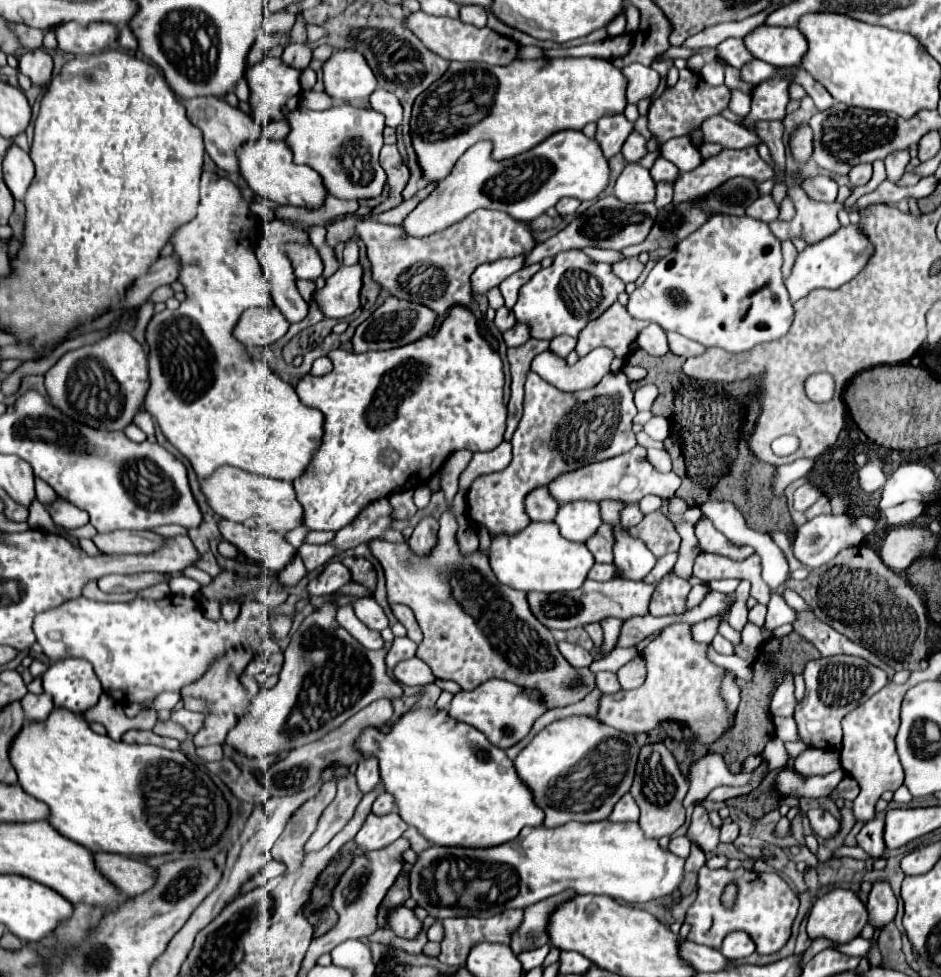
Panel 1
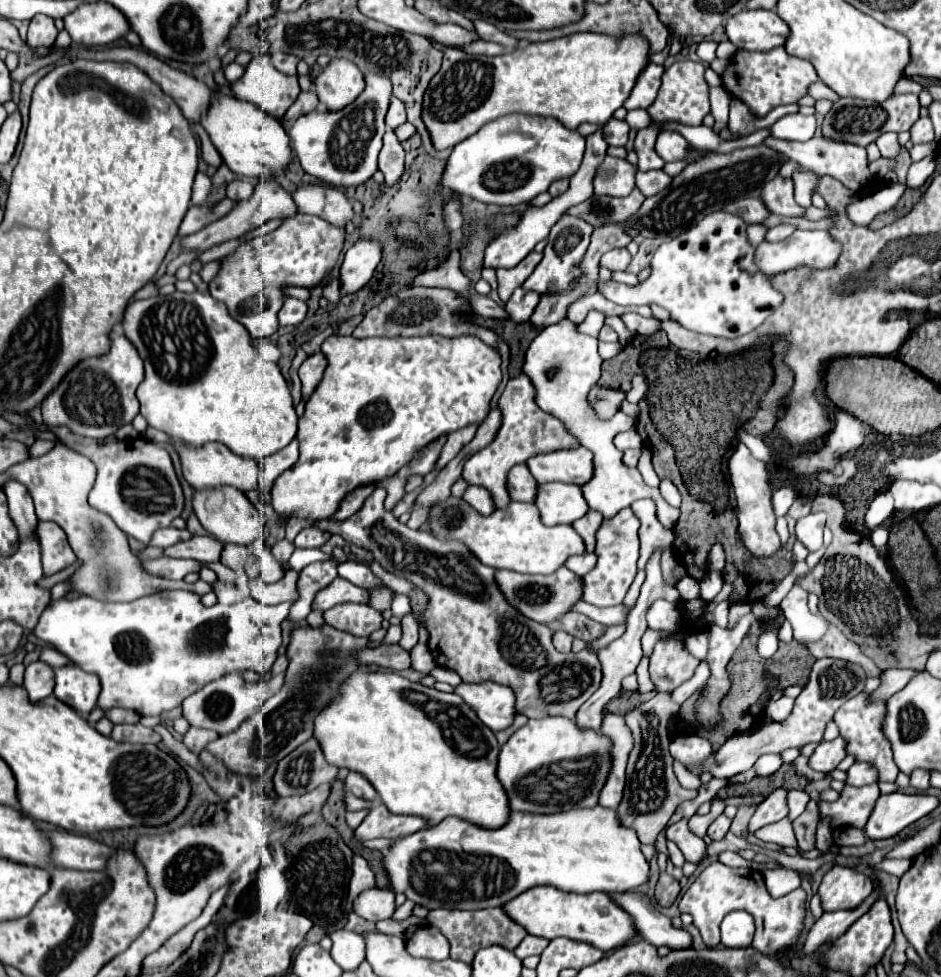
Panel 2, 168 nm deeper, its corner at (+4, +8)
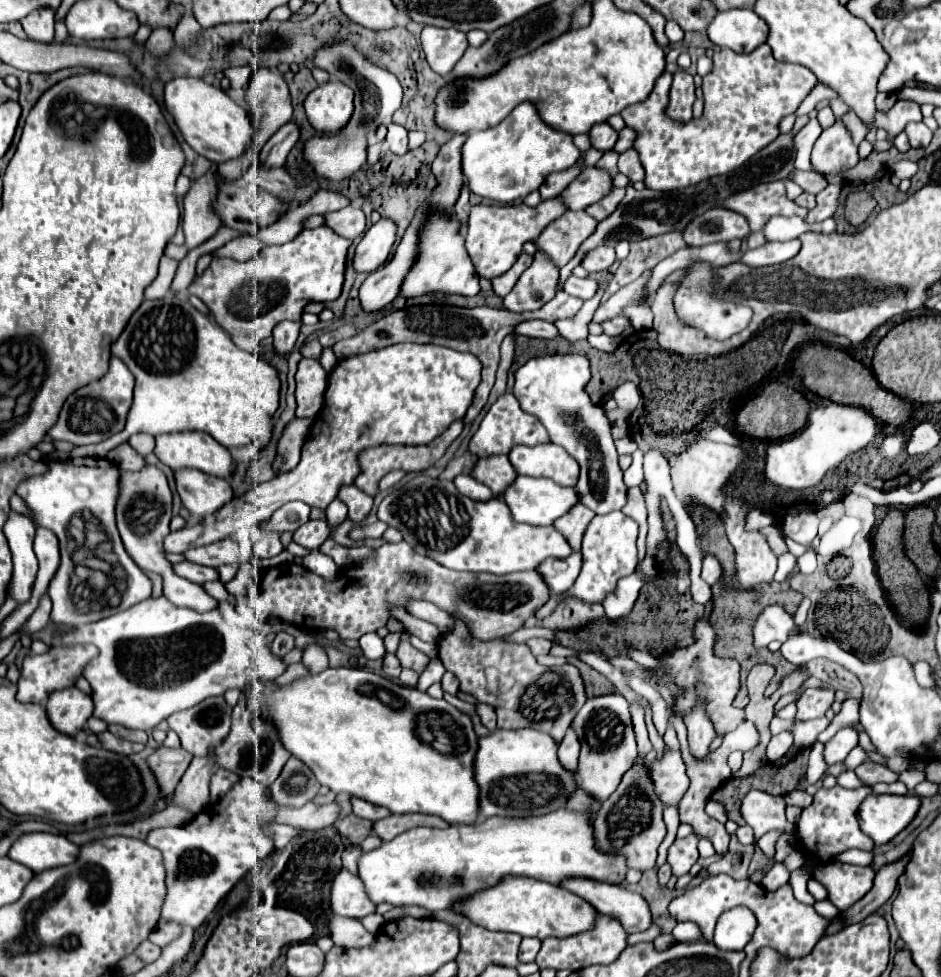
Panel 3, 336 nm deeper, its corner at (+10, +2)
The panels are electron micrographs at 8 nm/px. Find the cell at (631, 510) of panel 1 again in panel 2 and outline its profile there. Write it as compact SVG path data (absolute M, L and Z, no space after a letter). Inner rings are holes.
M622 509L614 519L604 523L604 531L606 533L598 533L596 535L596 557L598 563L596 567L582 579L584 581L584 601L596 605L596 607L612 607L612 605L620 605L630 583L634 581L636 575L636 561L638 561L638 527L640 521L634 515L634 511Z

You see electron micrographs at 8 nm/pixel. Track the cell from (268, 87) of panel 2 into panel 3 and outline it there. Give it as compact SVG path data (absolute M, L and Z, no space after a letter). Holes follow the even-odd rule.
M244 65L244 67L230 67L224 71L224 77L230 79L232 83L232 89L244 89L250 79L252 79L252 67Z

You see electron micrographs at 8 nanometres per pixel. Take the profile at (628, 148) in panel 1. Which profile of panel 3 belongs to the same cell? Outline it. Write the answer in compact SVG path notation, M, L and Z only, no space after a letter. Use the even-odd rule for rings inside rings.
M596 123L590 131L590 141L592 147L598 151L610 151L618 139L618 133L608 125L608 123Z

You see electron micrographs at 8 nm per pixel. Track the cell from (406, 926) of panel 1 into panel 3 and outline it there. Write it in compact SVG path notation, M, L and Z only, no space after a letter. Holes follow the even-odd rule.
M340 869L338 875L332 879L332 891L330 891L330 903L332 903L332 911L344 917L354 917L354 919L362 919L370 913L374 913L374 903L368 899L366 891L364 891L364 883Z

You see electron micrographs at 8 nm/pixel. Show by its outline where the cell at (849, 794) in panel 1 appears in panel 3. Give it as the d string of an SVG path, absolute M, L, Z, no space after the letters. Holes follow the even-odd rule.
M864 761L864 763L858 765L854 771L856 771L856 775L858 775L864 783L868 783L870 787L876 785L876 783L880 783L880 781L892 783L892 781L898 779L898 773L894 773L892 769L888 769L888 767L884 767L884 765L872 763L872 761Z

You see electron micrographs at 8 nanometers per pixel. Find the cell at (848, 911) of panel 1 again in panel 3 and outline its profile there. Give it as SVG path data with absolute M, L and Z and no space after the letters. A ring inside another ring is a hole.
M840 861L824 863L812 873L812 877L828 889L828 899L842 911L852 907L872 889L874 875L876 871L872 867L846 865Z

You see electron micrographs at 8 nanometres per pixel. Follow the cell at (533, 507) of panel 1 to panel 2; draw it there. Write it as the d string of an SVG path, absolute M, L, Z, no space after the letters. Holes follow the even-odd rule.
M516 465L514 469L510 469L510 473L508 473L508 491L510 491L512 501L534 503L536 487L538 487L538 483L534 481L534 477L526 469L526 465Z

